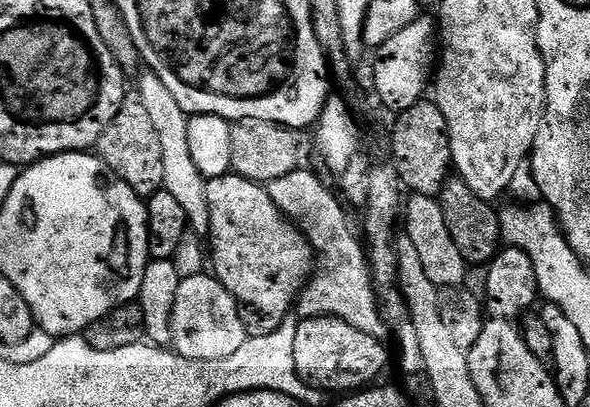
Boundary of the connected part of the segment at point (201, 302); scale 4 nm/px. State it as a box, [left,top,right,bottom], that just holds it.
[171,272,248,361]

